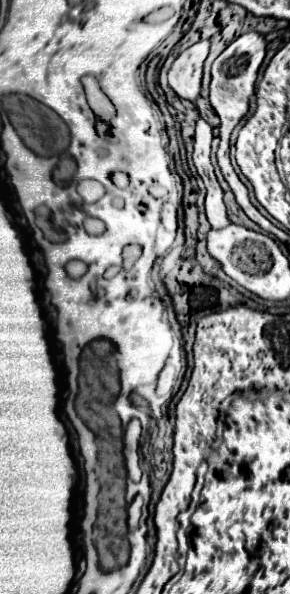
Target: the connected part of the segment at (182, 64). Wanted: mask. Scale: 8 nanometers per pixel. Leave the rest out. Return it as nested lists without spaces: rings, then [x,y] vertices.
[[[200,40],[186,48],[172,64],[168,72],[170,88],[184,100],[196,102],[200,98],[200,86],[202,86],[202,66],[208,58],[210,42]]]

